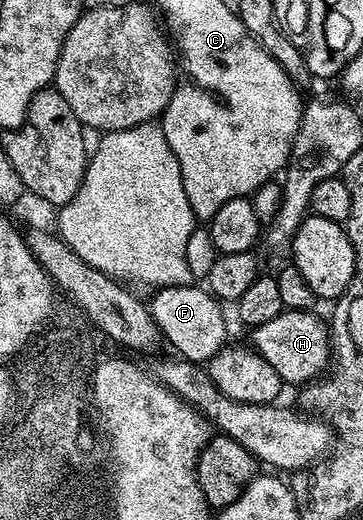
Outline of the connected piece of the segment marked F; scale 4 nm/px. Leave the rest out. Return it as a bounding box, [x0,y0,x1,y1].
[149,284,229,364]

